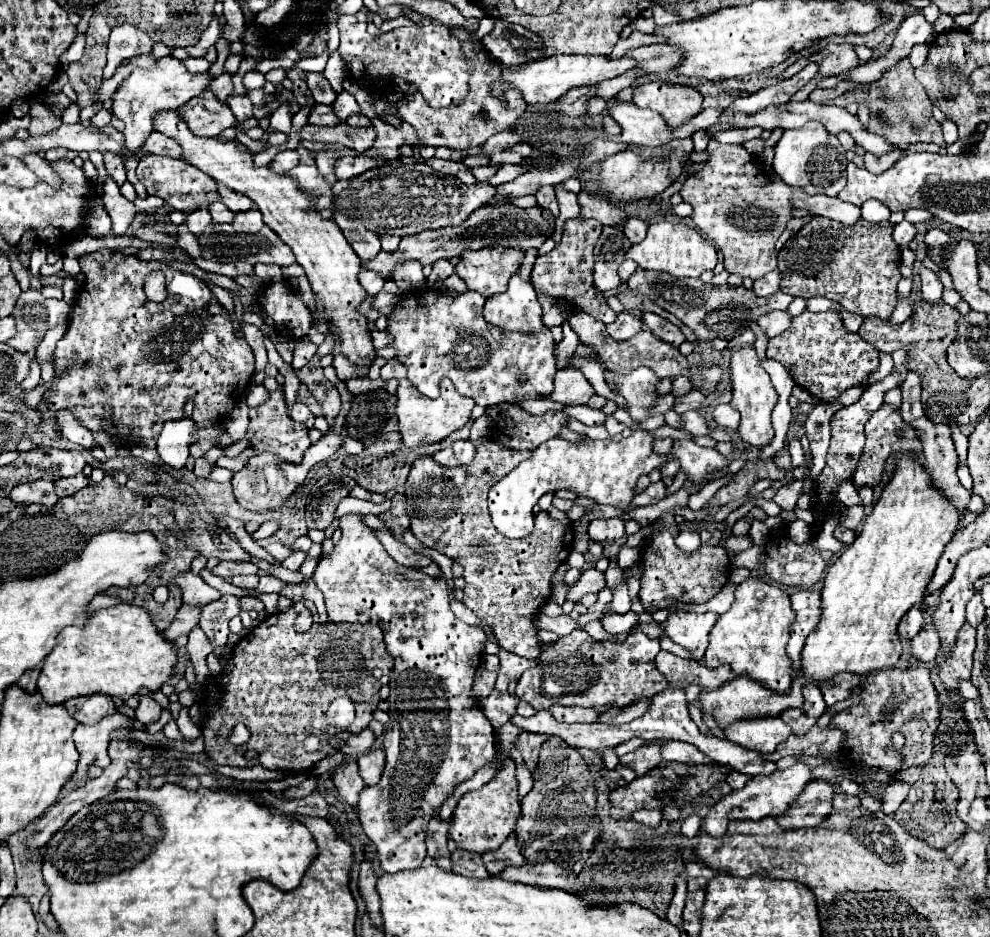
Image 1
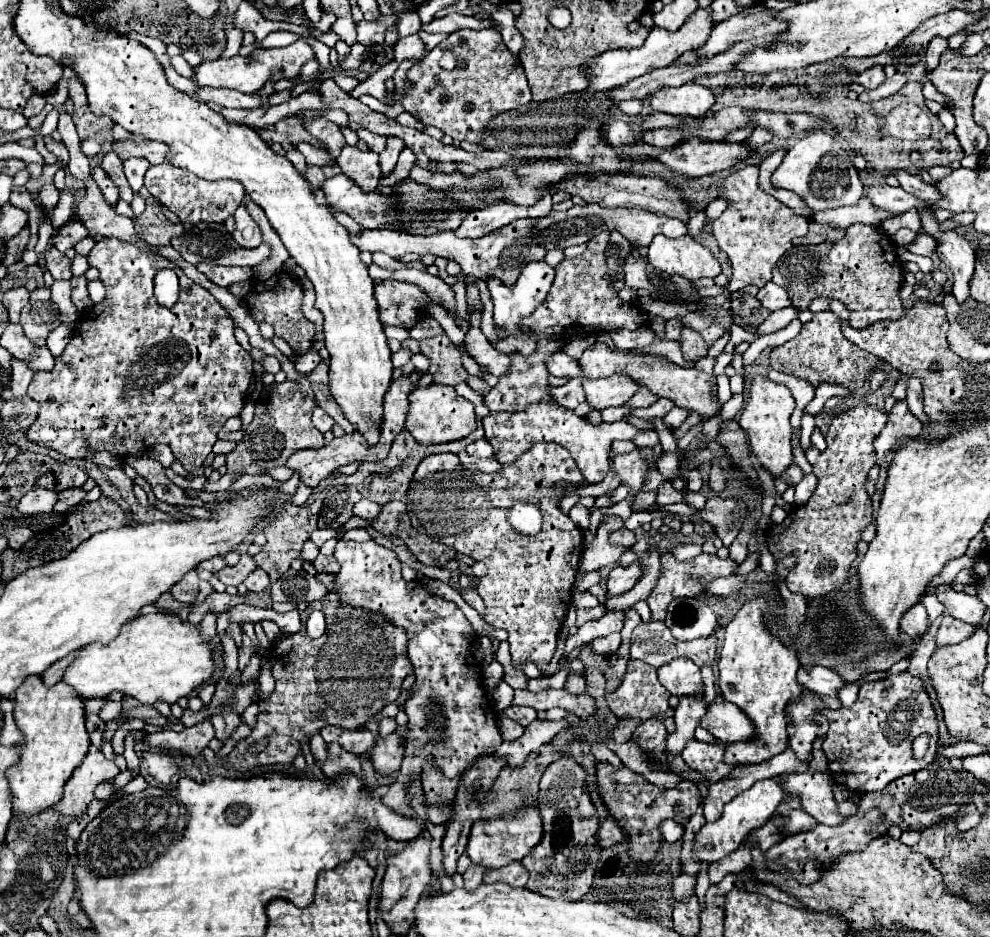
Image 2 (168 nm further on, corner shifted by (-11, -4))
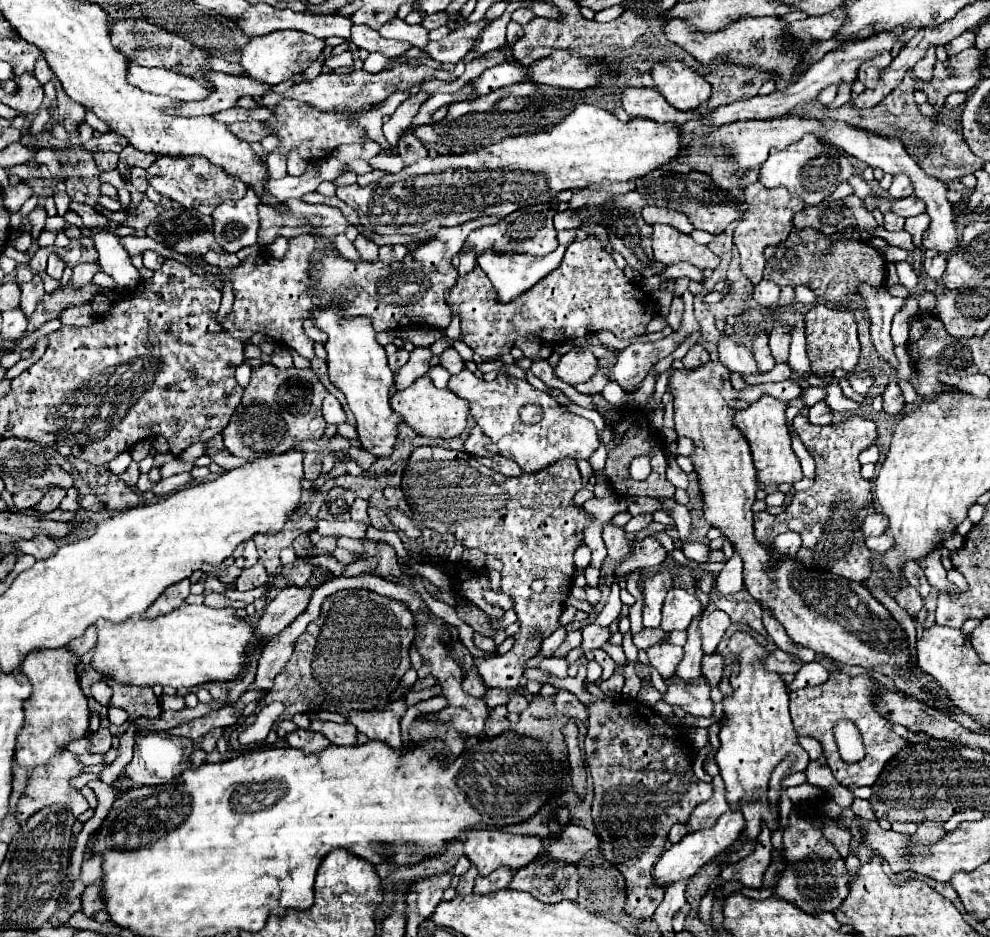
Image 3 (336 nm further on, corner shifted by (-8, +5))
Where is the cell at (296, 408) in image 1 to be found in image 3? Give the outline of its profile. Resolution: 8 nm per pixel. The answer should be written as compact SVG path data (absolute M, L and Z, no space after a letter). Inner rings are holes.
M327 395L325 401L323 401L323 417L327 423L345 423L345 411L341 409L341 403L333 397L333 395Z

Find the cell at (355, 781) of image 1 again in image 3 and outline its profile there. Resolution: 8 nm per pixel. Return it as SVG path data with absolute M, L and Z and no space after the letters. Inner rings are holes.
M297 729L297 731L289 733L289 735L285 737L285 741L287 741L291 747L297 747L297 749L301 749L301 751L305 751L305 753L317 753L317 751L321 751L321 749L325 749L325 747L329 745L329 741L323 739L323 735L311 733L311 731L307 731L307 729Z

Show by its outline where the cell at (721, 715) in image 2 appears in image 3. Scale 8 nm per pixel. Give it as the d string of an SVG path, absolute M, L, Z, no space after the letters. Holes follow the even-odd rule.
M677 673L669 679L663 679L667 685L667 691L663 693L663 701L675 707L681 707L685 713L693 717L711 717L713 713L713 701L709 697L709 683L699 677L695 685L679 685Z

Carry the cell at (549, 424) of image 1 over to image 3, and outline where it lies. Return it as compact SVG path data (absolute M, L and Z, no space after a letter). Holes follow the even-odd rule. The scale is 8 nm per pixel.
M463 369L457 375L451 375L447 387L457 397L465 397L475 423L499 447L499 453L517 461L525 473L537 473L545 465L553 465L565 457L589 459L599 447L599 437L591 421L563 409L551 395L531 387L525 379L499 373L493 381L485 381L469 369ZM528 403L536 404L542 410L542 419L537 425L523 425L519 419L519 409Z

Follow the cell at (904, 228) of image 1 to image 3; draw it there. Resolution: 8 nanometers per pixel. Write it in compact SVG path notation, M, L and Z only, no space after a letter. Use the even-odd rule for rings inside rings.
M885 213L883 215L883 227L887 231L901 231L903 229L903 223L905 223L905 217L899 217L895 213Z

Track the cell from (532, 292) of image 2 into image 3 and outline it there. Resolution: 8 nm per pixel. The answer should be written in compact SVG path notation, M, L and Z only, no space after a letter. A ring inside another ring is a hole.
M559 245L553 253L545 255L545 257L535 257L535 255L515 255L515 253L499 253L495 249L489 249L489 251L483 251L479 257L477 257L477 263L479 267L485 271L485 275L489 277L489 281L493 283L493 287L497 289L499 293L499 299L503 303L515 299L517 295L525 293L527 289L531 289L537 281L541 281L545 275L549 275L553 269L557 269L561 265L561 259L563 259L563 253L565 253L565 245Z

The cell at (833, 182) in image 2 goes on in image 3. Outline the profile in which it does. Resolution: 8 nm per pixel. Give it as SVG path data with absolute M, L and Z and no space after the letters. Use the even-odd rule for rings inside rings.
M803 135L787 149L773 149L769 153L769 159L759 169L759 183L767 189L783 185L791 193L799 195L807 205L817 205L819 201L827 199L837 189L837 185L847 181L853 173L855 169L841 149L835 149L835 145L829 143L821 143L813 135Z

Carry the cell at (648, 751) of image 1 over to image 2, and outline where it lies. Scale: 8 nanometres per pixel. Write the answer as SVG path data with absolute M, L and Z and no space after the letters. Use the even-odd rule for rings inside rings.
M680 698L680 706L676 708L674 722L676 730L668 734L666 740L666 752L672 756L682 754L688 742L694 740L694 730L700 724L702 716L706 714L706 702L704 698Z

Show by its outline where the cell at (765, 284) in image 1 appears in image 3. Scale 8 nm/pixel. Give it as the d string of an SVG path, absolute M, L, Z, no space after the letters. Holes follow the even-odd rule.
M763 279L759 285L755 285L753 299L759 303L759 307L769 307L779 301L779 291L781 291L781 287L775 281Z

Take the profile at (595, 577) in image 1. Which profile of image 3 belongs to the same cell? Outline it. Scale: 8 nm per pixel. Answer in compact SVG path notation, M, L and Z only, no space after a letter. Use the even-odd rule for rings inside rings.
M649 535L645 539L641 539L641 547L637 547L629 559L625 559L619 567L617 567L617 573L633 573L637 567L641 569L649 569L649 567L655 567L659 563L663 563L667 557L667 551L665 547L657 541L657 537Z

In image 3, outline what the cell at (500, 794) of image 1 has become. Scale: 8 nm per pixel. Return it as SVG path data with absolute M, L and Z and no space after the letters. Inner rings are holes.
M471 829L465 841L465 855L477 867L479 875L489 875L491 871L499 867L511 867L515 871L523 869L525 865L535 861L539 851L543 851L543 841L539 837L511 835L511 833L495 831L495 829Z

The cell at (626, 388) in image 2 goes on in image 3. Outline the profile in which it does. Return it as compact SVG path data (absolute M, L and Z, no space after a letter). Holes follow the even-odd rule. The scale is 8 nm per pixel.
M685 311L683 313L683 325L677 333L673 333L665 339L659 339L655 343L651 343L651 341L631 343L627 349L623 349L619 353L619 361L615 363L615 367L611 371L605 371L605 373L609 375L611 381L619 383L623 389L635 387L645 379L649 369L657 361L671 355L675 351L677 343L681 339L685 339L687 335L691 335L693 331L697 331L697 329L699 329L699 323L697 323L693 311Z

